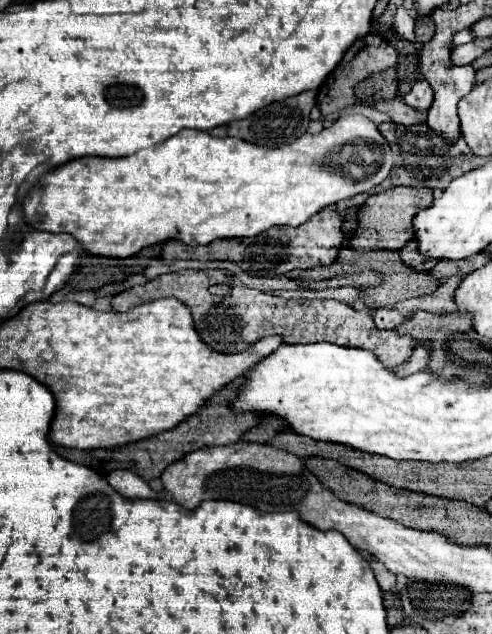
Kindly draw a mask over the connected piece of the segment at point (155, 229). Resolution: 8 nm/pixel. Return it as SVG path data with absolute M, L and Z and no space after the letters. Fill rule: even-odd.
M343 115L343 117L339 117L329 129L323 129L319 135L311 135L311 133L305 133L303 137L299 137L297 141L293 141L291 145L285 145L285 147L275 147L275 149L265 149L265 147L261 147L261 145L253 145L253 143L247 143L247 141L241 141L241 139L237 139L237 137L213 137L213 135L209 135L209 133L205 133L205 131L197 131L197 129L183 129L183 131L179 131L177 135L173 135L173 137L169 137L167 141L163 141L163 143L157 143L157 145L151 145L151 147L147 147L147 149L141 149L141 151L137 151L137 153L133 153L133 155L129 155L129 157L119 157L119 159L105 159L105 157L81 157L81 159L77 159L77 161L69 161L69 163L65 163L65 165L61 165L61 167L57 167L57 169L53 169L53 171L49 171L45 177L41 177L41 181L39 181L39 185L37 185L37 189L33 189L31 191L31 197L25 201L25 205L23 205L23 213L25 213L25 219L29 221L29 225L31 227L37 227L37 229L41 229L41 231L51 231L51 233L71 233L75 239L79 239L81 241L81 245L91 253L91 255L103 255L103 257L131 257L131 255L135 255L135 253L139 253L143 247L147 247L147 245L155 245L155 243L163 243L163 241L167 241L167 239L181 239L183 243L187 243L187 245L209 245L211 241L215 241L215 239L227 239L227 238L243 238L243 237L255 237L255 235L259 235L259 233L263 233L263 231L269 231L271 227L275 227L275 225L279 225L279 227L283 227L283 225L291 225L291 227L299 227L299 225L303 225L305 221L309 221L309 217L313 217L317 211L321 211L323 207L327 207L327 205L335 205L335 203L339 203L339 201L343 201L343 199L351 199L353 195L357 195L357 193L363 193L363 191L369 191L369 189L373 189L375 185L379 185L381 181L385 181L387 177L389 177L389 173L391 173L391 167L393 167L393 157L391 157L391 145L387 143L387 139L379 133L379 129L377 129L377 123L373 123L371 119L367 119L365 115ZM363 147L363 153L367 155L367 175L365 177L353 177L353 173L347 173L345 169L345 165L343 165L343 161L341 161L341 157L347 157L345 155L345 149L347 149L347 153L353 153L355 149L361 149ZM329 153L337 153L335 157L331 157L331 165L343 165L343 173L333 173L333 169L325 169L325 165L321 165L321 161L325 161L325 157L329 157Z

